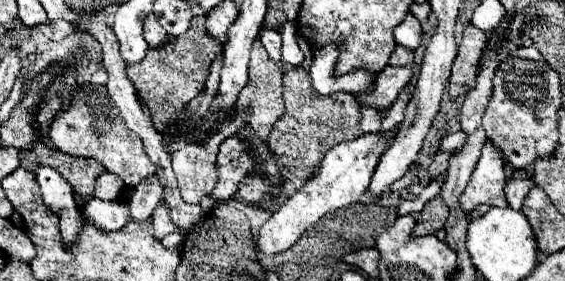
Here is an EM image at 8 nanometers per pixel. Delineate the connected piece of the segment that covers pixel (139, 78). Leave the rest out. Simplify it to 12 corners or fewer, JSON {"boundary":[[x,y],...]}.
{"boundary":[[194,17],[128,77],[160,133],[182,121],[222,53]]}

